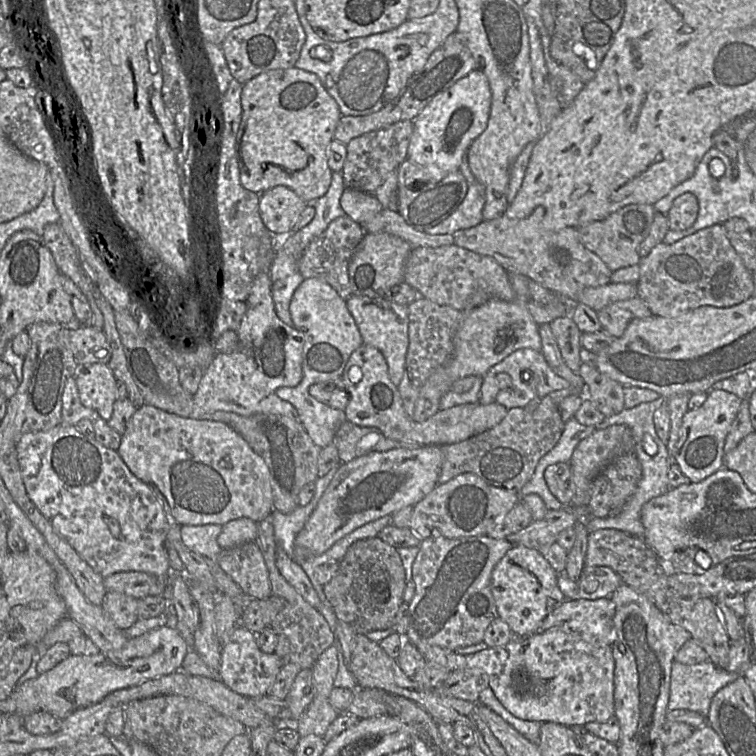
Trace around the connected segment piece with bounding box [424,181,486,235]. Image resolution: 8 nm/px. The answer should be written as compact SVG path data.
M477 181L469 184L465 198L455 212L424 233L429 235L451 234L478 225L483 221L485 200L484 186Z

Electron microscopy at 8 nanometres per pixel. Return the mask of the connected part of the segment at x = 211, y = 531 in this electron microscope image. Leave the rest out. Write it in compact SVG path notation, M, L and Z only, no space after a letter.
M219 524L181 525L181 539L192 551L215 558L222 549L217 542L221 529Z

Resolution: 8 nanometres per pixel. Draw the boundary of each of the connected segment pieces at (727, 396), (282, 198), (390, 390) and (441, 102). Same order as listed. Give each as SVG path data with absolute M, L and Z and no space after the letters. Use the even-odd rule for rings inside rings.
M711 389L700 407L689 409L685 413L672 459L691 482L700 482L724 467L726 436L741 402L742 399L731 392Z
M275 186L260 194L259 213L265 227L272 234L287 234L306 205L307 203L288 187Z
M362 343L350 356L342 376L333 382L345 389L349 402L344 409L346 420L367 427L379 429L385 436L421 445L443 445L462 442L499 424L507 415L507 408L496 401L483 405L468 403L440 409L425 421L417 422L410 417L404 407L401 395L388 374L388 366L383 354L375 347Z
M479 69L472 70L433 98L413 120L407 159L424 167L435 179L459 170L469 146L487 127L491 100L487 77Z

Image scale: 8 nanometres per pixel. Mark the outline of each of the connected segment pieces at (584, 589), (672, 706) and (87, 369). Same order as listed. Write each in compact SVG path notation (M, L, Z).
M585 566L580 578L570 580L566 571L559 575L558 587L566 600L596 600L610 597L624 584L622 578L607 566Z
M674 661L667 710L690 710L706 716L714 695L738 677L737 672L727 671L711 661L695 665Z
M100 363L78 364L74 379L81 403L108 421L118 399L118 380L111 368Z

